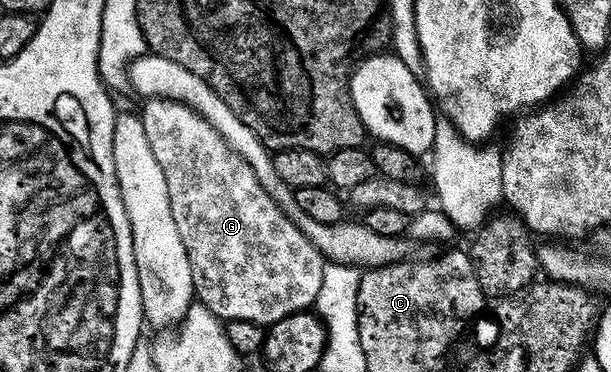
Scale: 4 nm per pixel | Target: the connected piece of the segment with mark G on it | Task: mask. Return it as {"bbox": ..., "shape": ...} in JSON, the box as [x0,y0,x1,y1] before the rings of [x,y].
{"bbox":[138,98,326,326],"shape":[[[148,98],[143,101],[144,109],[139,109],[138,115],[142,126],[146,126],[146,138],[150,141],[150,150],[154,150],[154,158],[158,158],[158,166],[162,166],[162,174],[166,174],[166,190],[170,190],[170,210],[174,210],[174,223],[178,226],[178,234],[182,234],[182,246],[186,246],[186,254],[190,258],[192,271],[192,286],[199,303],[205,304],[221,321],[249,320],[253,326],[267,326],[278,322],[278,318],[286,318],[295,312],[311,309],[320,297],[322,282],[326,271],[326,258],[302,234],[302,230],[288,217],[288,213],[280,209],[274,198],[258,182],[254,170],[240,157],[206,120],[199,116],[194,109],[181,100],[167,100],[165,98]]]}

